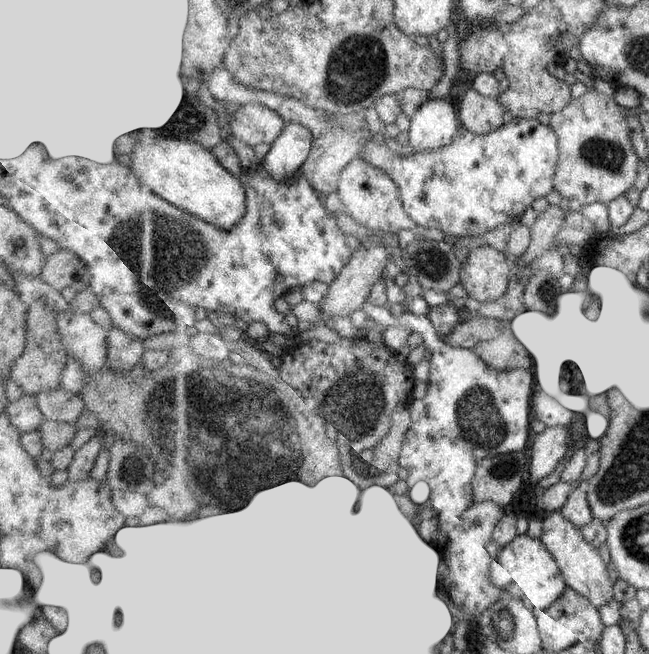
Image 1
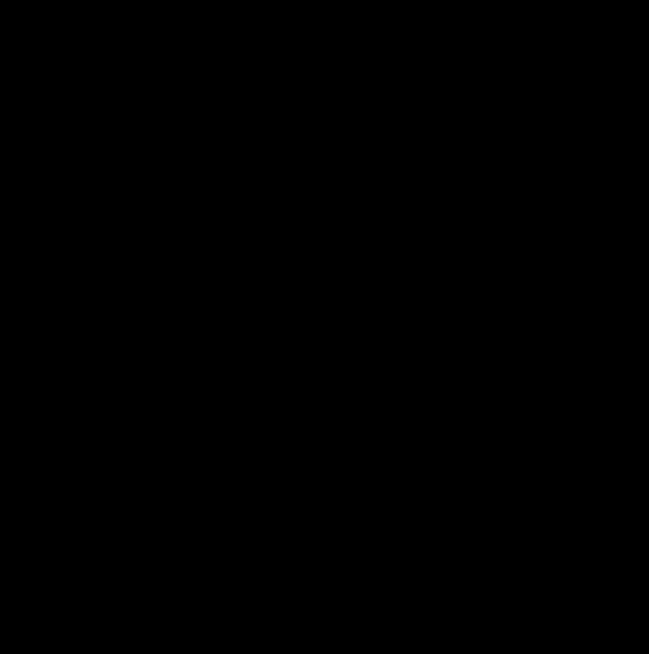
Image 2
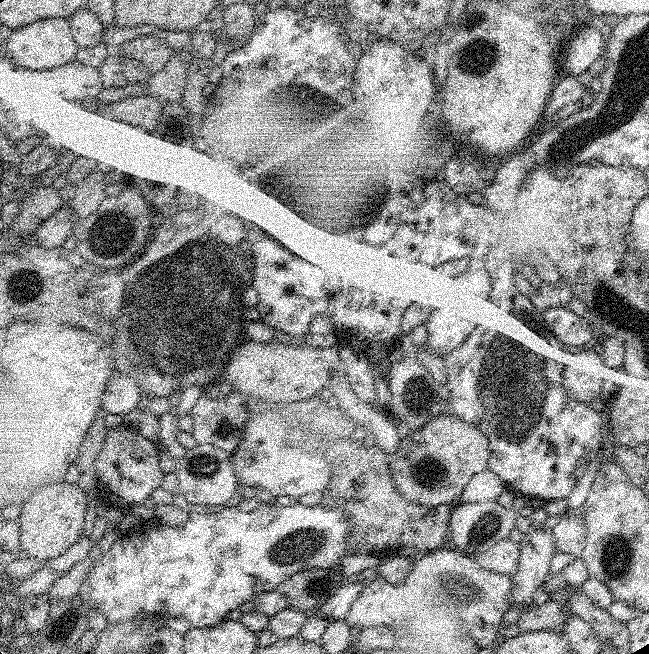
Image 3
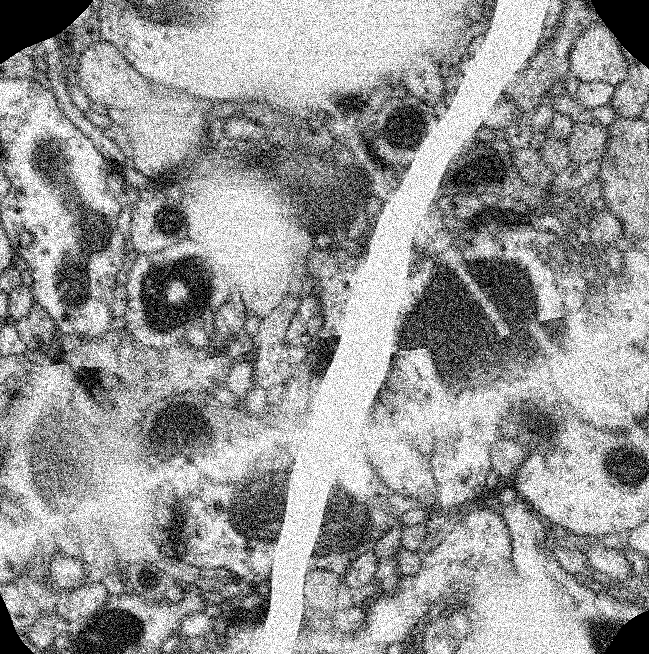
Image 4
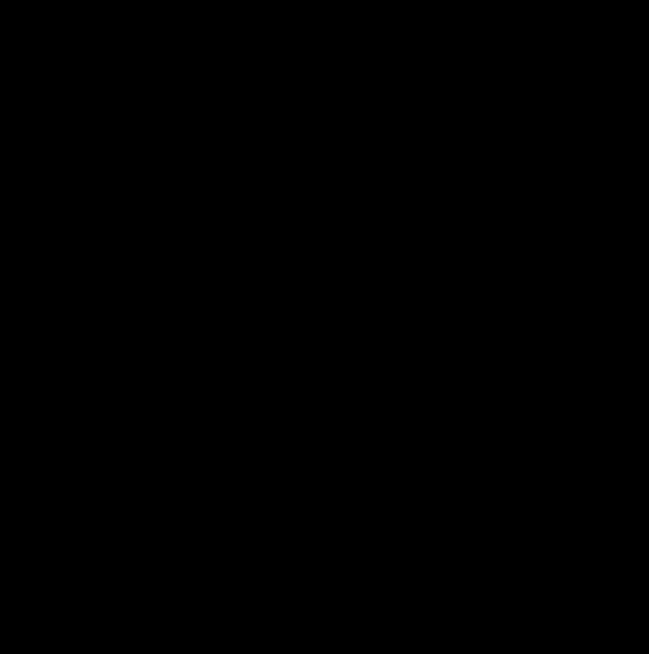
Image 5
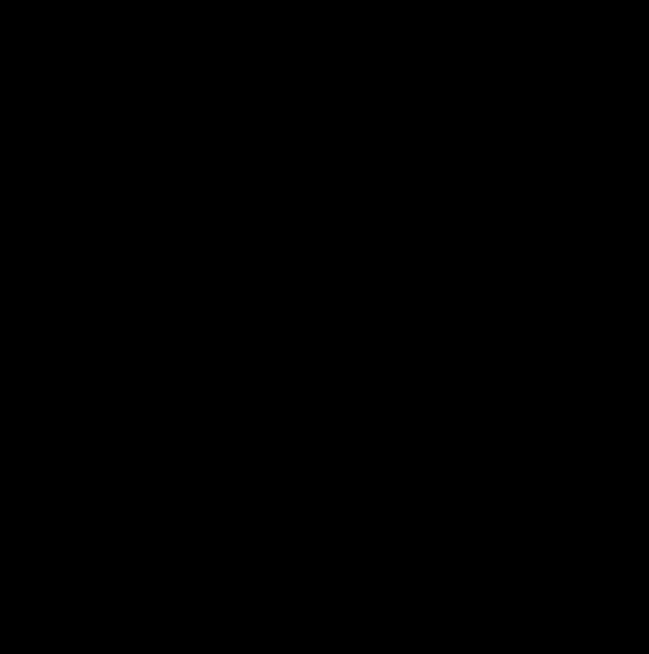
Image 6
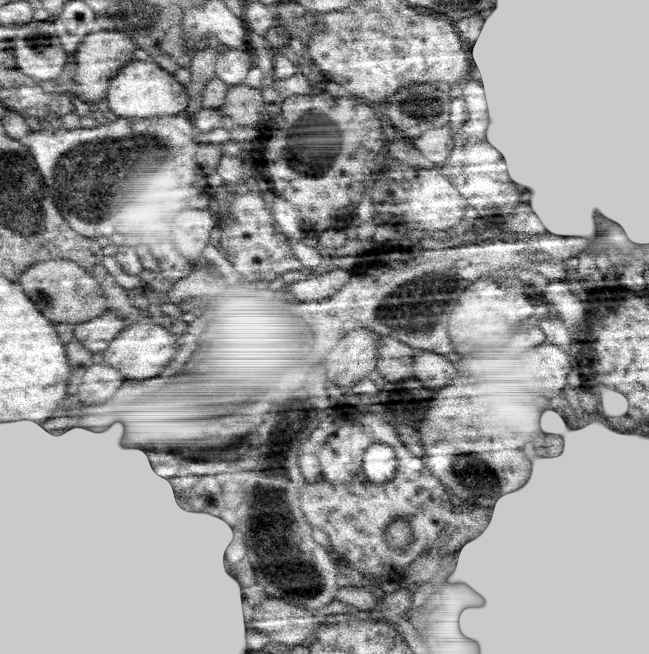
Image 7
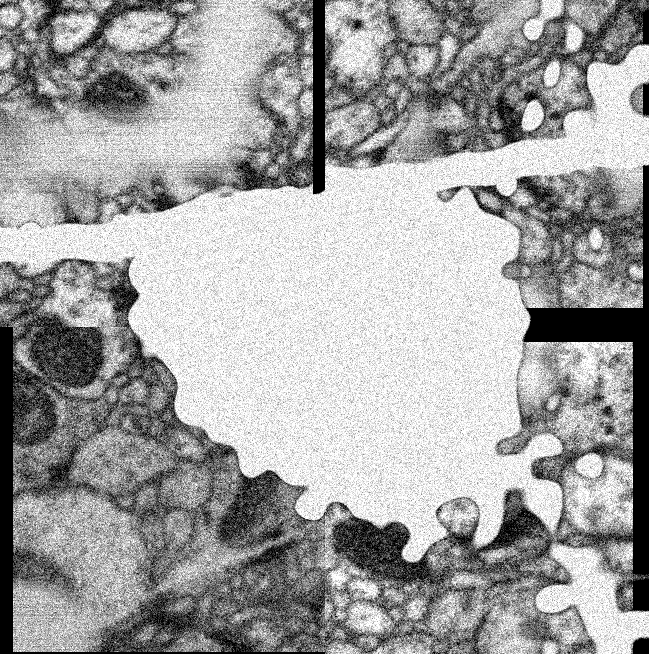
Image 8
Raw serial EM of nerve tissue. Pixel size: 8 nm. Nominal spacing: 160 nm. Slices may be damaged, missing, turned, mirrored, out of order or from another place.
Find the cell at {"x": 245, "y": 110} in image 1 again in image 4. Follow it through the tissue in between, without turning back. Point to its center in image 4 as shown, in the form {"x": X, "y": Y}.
{"x": 504, "y": 458}

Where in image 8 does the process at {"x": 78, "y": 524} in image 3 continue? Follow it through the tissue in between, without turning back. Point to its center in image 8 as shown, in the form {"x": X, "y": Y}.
{"x": 113, "y": 461}

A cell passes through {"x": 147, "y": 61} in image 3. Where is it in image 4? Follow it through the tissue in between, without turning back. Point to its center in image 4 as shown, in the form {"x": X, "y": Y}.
{"x": 587, "y": 142}

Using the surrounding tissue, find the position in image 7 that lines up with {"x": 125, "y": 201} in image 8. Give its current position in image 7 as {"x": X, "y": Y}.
{"x": 231, "y": 135}

